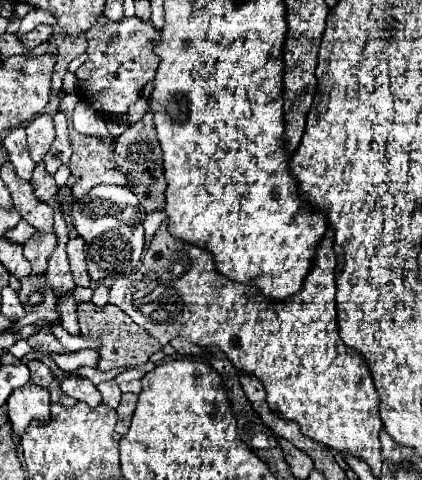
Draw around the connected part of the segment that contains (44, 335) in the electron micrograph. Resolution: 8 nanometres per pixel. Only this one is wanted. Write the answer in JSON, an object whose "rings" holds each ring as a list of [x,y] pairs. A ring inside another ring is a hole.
{"rings":[[[45,326],[41,328],[37,334],[33,334],[29,340],[29,346],[37,352],[49,354],[49,352],[57,352],[57,354],[65,354],[65,348],[61,348],[61,344],[55,340],[55,336],[51,334],[51,328]]]}

